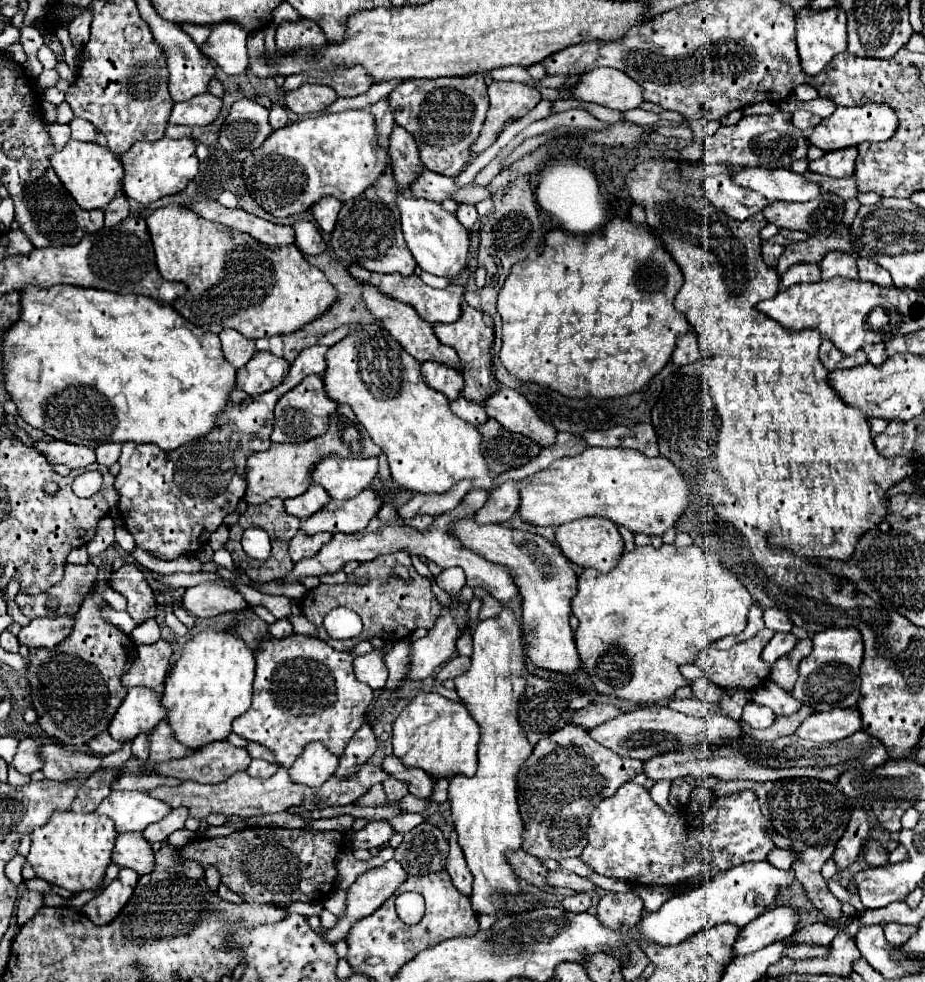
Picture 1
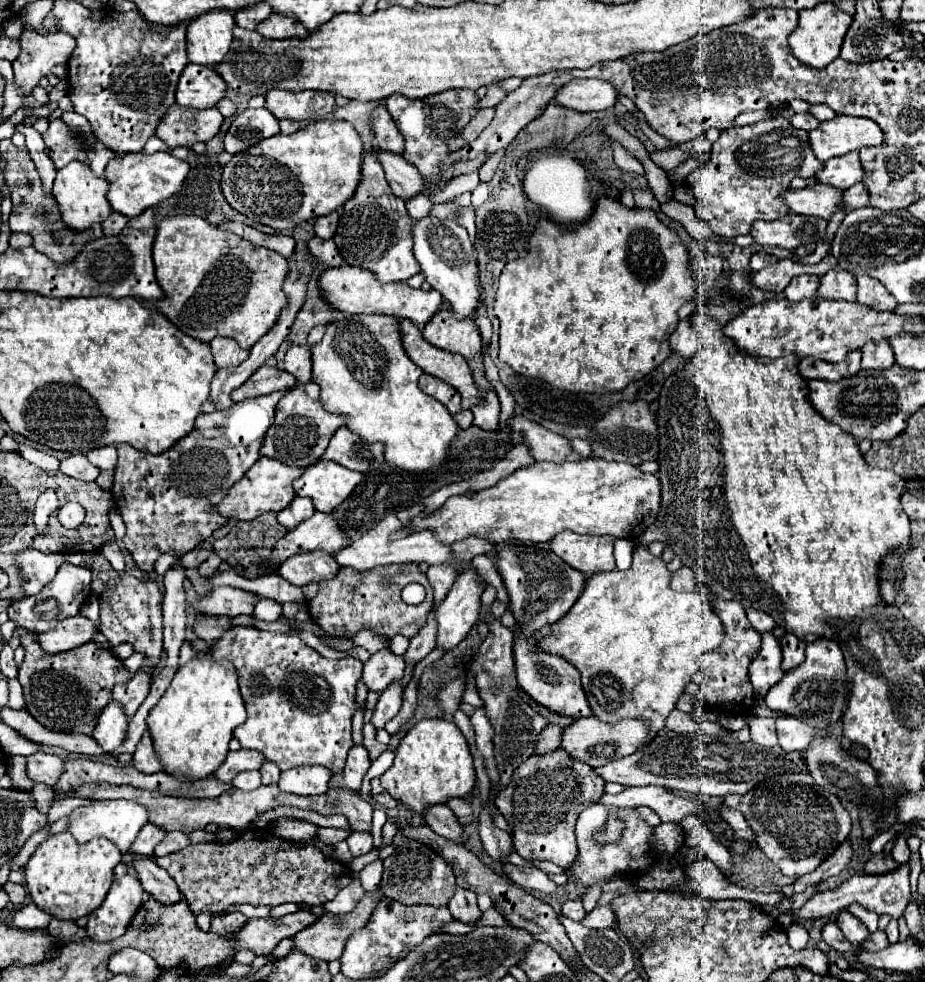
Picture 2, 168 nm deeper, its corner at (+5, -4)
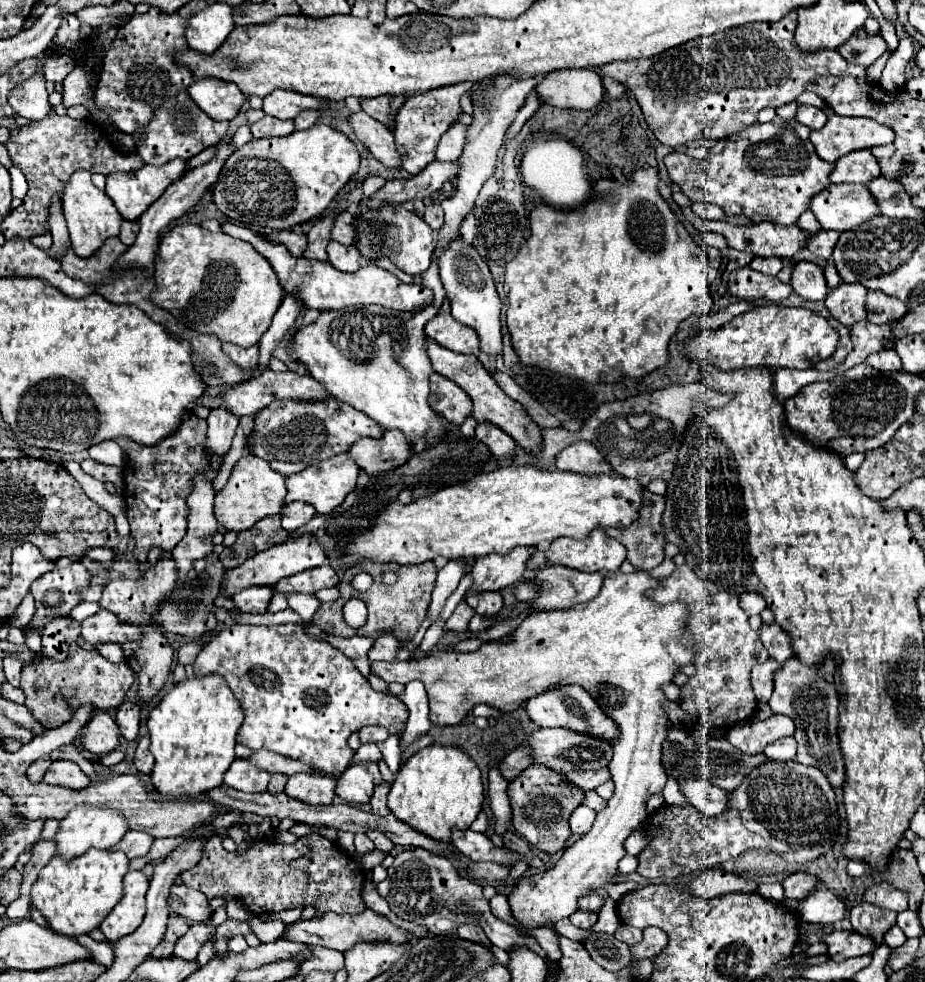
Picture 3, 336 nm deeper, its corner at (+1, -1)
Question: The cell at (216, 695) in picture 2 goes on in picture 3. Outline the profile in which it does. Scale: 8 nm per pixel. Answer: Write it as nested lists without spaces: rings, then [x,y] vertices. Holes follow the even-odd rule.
[[[220,674],[186,678],[174,684],[150,712],[150,752],[156,758],[152,784],[160,794],[196,796],[222,784],[224,772],[236,760],[236,732],[244,722],[238,698]]]

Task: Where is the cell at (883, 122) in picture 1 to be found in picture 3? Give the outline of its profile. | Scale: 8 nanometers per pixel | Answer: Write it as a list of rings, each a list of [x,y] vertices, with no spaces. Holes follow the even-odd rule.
[[[830,116],[822,130],[812,130],[810,142],[818,156],[826,162],[836,162],[840,156],[852,150],[864,150],[880,144],[890,144],[894,132],[874,120]]]

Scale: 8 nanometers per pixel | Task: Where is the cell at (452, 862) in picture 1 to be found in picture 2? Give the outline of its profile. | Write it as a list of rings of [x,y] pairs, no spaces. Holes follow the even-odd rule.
[[[460,887],[456,891],[456,895],[450,899],[448,909],[456,921],[462,921],[468,925],[476,923],[482,917],[482,911],[476,905],[476,895],[472,891],[464,891]]]

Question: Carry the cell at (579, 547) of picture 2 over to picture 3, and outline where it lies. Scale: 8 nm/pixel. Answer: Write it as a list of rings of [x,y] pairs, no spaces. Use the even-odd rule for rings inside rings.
[[[596,528],[584,540],[554,540],[546,558],[550,564],[562,564],[582,572],[616,572],[626,558],[626,548],[602,528]]]

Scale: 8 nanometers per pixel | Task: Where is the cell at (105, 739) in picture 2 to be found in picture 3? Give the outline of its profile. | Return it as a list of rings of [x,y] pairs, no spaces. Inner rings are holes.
[[[96,712],[88,724],[82,728],[82,746],[94,754],[108,754],[110,750],[114,750],[118,746],[120,740],[120,730],[118,730],[118,722],[112,714],[108,712]]]

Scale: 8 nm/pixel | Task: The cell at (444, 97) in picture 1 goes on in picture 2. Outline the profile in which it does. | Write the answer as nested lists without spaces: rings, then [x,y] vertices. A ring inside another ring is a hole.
[[[450,89],[450,91],[442,91],[436,95],[424,97],[424,99],[406,99],[402,95],[392,95],[384,103],[406,141],[402,155],[426,179],[432,179],[434,175],[438,175],[438,163],[450,153],[448,141],[458,137],[460,131],[468,125],[468,121],[478,111],[476,109],[476,105],[478,105],[476,93],[470,89]]]

